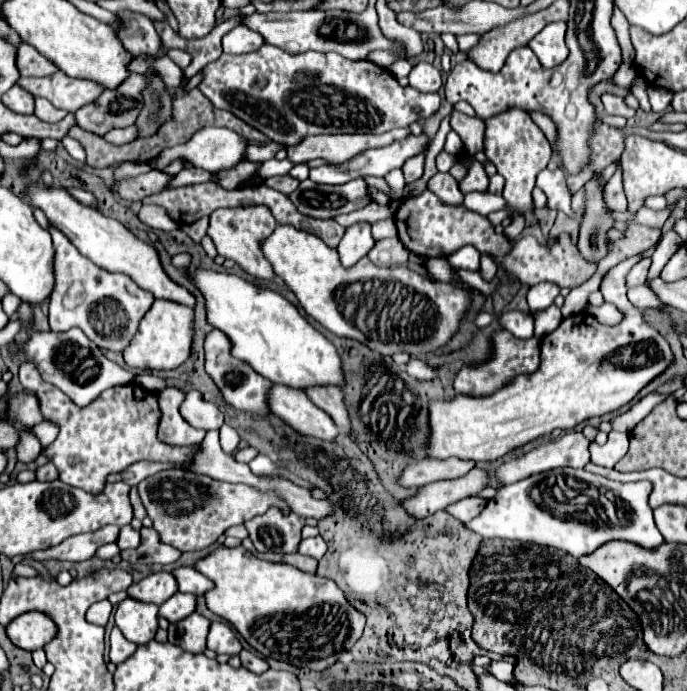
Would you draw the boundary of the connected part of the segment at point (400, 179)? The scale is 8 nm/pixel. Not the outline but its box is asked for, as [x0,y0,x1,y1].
[384,170,406,200]

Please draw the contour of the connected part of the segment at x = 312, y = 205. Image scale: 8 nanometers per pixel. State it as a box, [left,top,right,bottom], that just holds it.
[288,178,374,218]

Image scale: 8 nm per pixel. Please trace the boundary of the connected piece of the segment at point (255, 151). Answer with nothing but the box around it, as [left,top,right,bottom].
[246,142,280,162]

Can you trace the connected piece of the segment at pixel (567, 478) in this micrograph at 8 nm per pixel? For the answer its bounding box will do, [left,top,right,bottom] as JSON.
[466,468,664,558]

